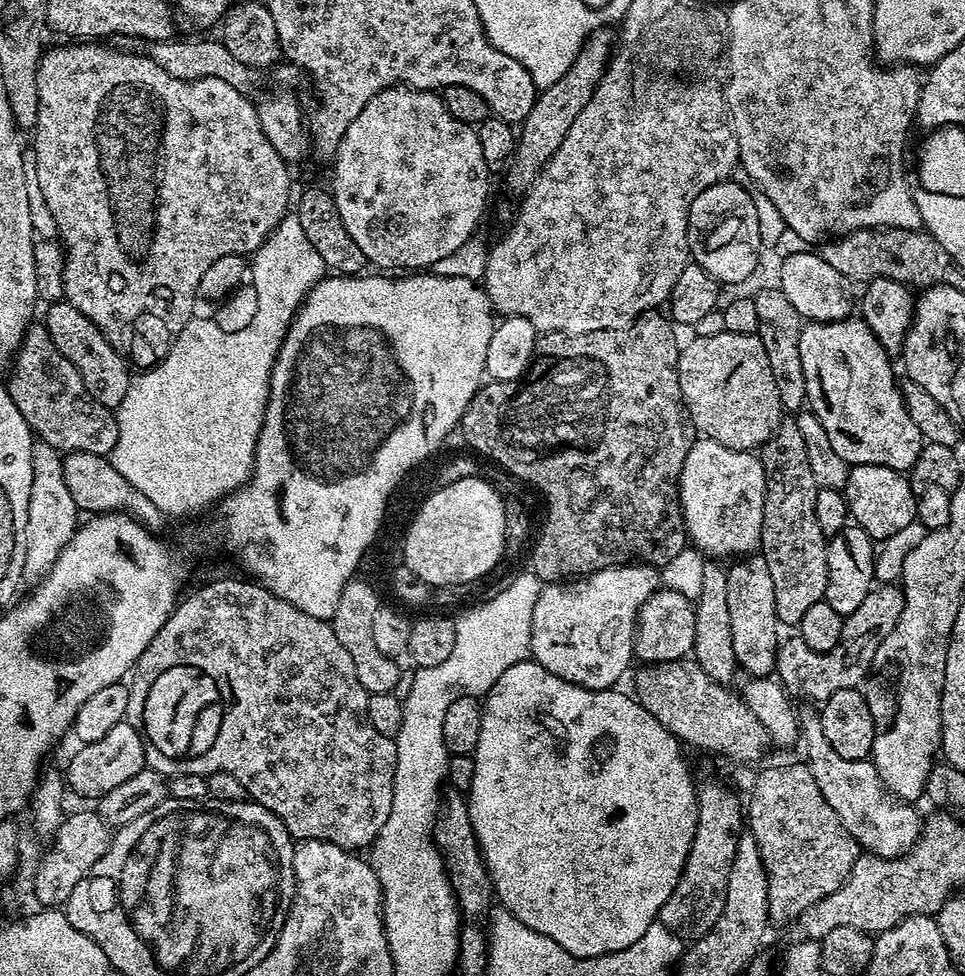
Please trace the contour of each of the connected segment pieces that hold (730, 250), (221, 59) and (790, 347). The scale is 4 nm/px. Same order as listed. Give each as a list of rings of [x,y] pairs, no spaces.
[[[731,179],[723,180],[720,184],[710,186],[694,198],[688,215],[688,251],[691,259],[706,274],[710,274],[717,282],[724,286],[731,286],[742,282],[752,270],[762,247],[758,234],[758,210],[754,210],[752,192],[744,189],[740,184],[732,184]]]
[[[114,36],[110,40],[111,47],[117,48],[120,52],[133,52],[139,56],[148,56],[170,78],[182,78],[183,80],[201,80],[202,78],[218,78],[218,82],[226,82],[229,86],[234,86],[234,90],[245,94],[251,93],[253,73],[226,46],[220,43],[219,39],[212,40],[153,40],[151,42],[133,36]]]
[[[780,288],[762,290],[752,301],[758,314],[758,330],[755,335],[759,336],[762,346],[766,346],[766,359],[770,362],[770,371],[774,373],[774,386],[778,386],[780,407],[785,413],[795,414],[805,407],[808,398],[806,374],[802,374],[802,354],[798,354],[802,318]]]

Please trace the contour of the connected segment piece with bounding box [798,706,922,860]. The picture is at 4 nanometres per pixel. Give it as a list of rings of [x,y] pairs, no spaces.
[[[812,706],[804,707],[808,708],[800,708],[798,717],[799,739],[804,742],[804,752],[808,755],[806,763],[810,774],[814,774],[814,782],[818,782],[818,790],[822,790],[822,798],[826,798],[834,814],[842,818],[842,826],[850,830],[865,853],[873,856],[894,860],[901,855],[900,848],[912,849],[920,839],[922,816],[912,809],[915,807],[911,803],[886,795],[882,778],[871,759],[842,758],[842,754],[838,754],[838,750],[826,742],[819,711]]]

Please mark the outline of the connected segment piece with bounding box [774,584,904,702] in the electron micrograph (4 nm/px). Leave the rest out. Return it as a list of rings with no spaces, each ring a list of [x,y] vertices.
[[[892,584],[873,587],[865,600],[858,605],[854,614],[844,617],[842,638],[838,638],[838,646],[829,652],[815,652],[802,642],[798,634],[792,634],[788,641],[781,643],[776,649],[775,675],[785,691],[793,697],[805,696],[805,701],[823,702],[830,694],[838,694],[838,690],[860,688],[867,681],[874,662],[874,654],[878,654],[878,646],[890,638],[890,630],[898,626],[898,618],[902,618],[904,605],[904,589]]]

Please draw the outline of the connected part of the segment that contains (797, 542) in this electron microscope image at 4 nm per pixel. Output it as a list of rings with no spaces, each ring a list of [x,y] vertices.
[[[785,419],[759,449],[758,455],[766,477],[764,521],[758,552],[766,558],[766,566],[770,566],[777,621],[781,625],[796,626],[809,606],[824,599],[830,573],[826,570],[829,537],[824,535],[822,526],[818,526],[818,517],[814,514],[817,486],[806,459],[806,441],[802,439],[802,430],[798,430],[795,419]]]

